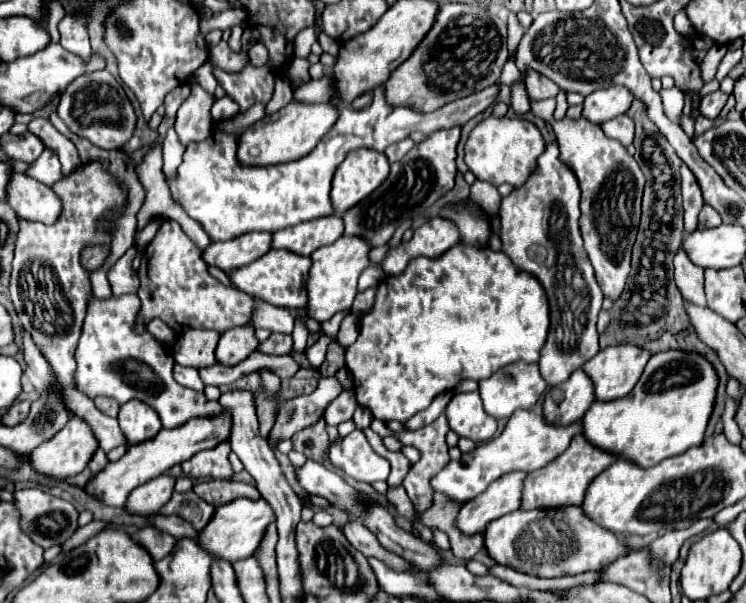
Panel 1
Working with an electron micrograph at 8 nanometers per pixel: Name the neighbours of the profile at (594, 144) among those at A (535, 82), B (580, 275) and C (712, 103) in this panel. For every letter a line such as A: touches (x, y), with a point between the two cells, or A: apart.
A: touches (542, 99)
B: touches (579, 217)
C: apart

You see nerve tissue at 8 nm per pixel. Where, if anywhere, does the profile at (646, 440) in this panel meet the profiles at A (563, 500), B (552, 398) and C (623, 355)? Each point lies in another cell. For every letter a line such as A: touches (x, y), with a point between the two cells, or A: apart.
A: touches (597, 447)
B: touches (587, 410)
C: touches (631, 389)

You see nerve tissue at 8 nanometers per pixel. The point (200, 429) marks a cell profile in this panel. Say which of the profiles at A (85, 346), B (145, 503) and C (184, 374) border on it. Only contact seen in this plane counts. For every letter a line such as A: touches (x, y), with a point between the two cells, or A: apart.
A: touches (193, 419)
B: touches (141, 484)
C: apart

